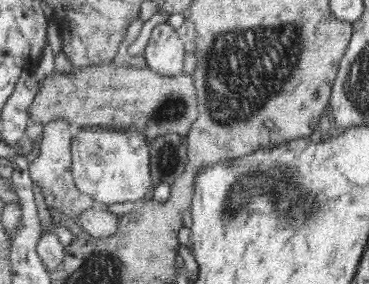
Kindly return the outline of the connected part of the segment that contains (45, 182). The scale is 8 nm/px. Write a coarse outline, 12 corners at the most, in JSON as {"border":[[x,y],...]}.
{"border":[[48,121],[32,183],[47,210],[73,221],[96,205],[77,190],[70,145],[75,125]]}

